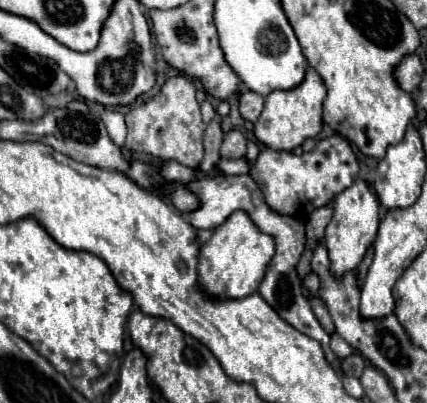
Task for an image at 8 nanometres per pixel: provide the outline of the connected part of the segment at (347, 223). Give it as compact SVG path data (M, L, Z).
M356 180L350 188L346 188L334 198L334 214L324 234L324 242L330 256L330 274L334 278L340 278L346 272L356 270L362 258L366 256L366 250L370 248L378 232L378 224L380 224L378 208L380 208L380 202L364 180Z

